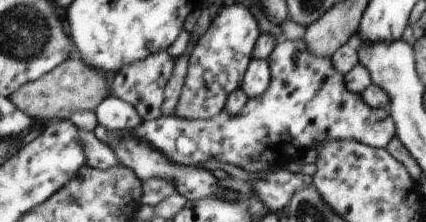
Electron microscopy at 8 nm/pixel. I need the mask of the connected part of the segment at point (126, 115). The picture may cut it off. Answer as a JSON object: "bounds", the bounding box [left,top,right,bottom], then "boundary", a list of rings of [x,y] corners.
{"bounds":[94,95,143,132],"boundary":[[[108,95],[94,112],[98,125],[109,132],[129,132],[143,121],[135,107],[112,95]]]}

